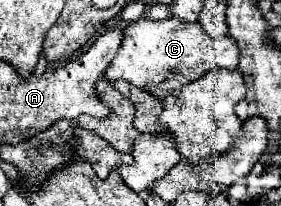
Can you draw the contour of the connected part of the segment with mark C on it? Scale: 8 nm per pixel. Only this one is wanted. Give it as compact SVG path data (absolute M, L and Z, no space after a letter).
M140 18L126 28L126 36L122 40L120 52L112 60L106 78L110 82L124 78L142 90L150 90L150 94L164 100L172 90L200 78L204 72L214 68L234 70L238 66L238 44L230 36L210 38L198 22L182 22L178 18L168 20L146 20Z

